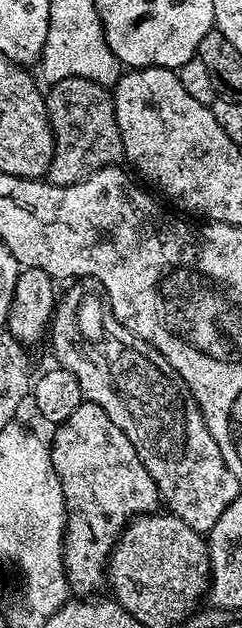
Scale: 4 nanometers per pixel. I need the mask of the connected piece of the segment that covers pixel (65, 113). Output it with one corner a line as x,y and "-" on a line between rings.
64,78
49,85
44,95
48,122
54,135
54,153
45,174
49,183
75,184
87,180
96,170
115,167
123,159
114,94
107,85
88,78

